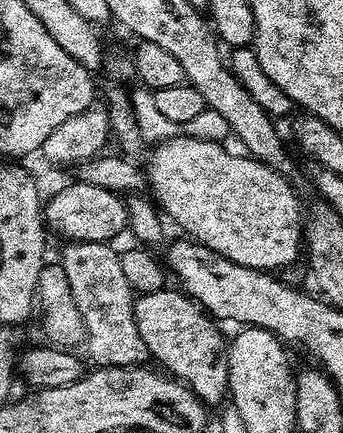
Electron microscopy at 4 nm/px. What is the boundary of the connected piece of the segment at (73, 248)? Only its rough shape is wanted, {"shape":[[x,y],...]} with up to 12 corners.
{"shape":[[66,241],[59,265],[98,367],[150,357],[135,291],[108,242]]}

